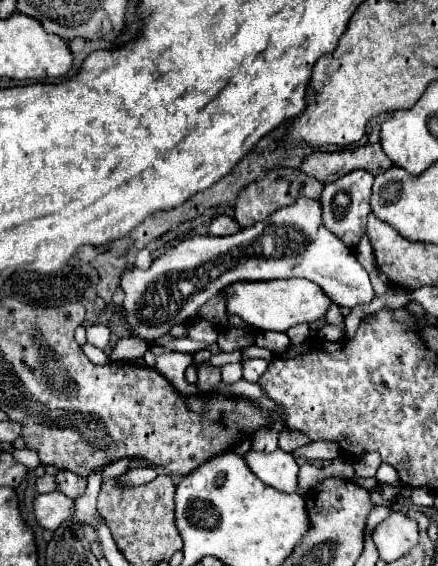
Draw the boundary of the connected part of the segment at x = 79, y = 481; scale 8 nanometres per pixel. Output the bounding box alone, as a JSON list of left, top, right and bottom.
[56,472,86,498]

